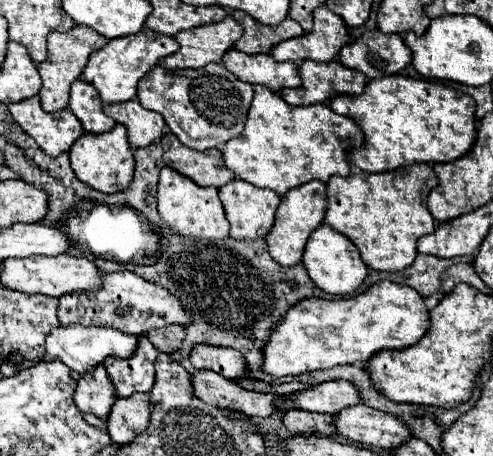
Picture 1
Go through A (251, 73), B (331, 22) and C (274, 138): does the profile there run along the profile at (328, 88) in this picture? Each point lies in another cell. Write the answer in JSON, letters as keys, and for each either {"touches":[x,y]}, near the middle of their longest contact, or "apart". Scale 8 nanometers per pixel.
{"A":{"touches":[294,87]},"B":{"touches":[318,61]},"C":{"touches":[299,105]}}

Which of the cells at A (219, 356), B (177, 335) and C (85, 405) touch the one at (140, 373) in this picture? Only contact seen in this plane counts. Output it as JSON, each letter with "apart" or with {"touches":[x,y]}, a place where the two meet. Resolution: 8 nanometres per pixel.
{"A":"apart","B":{"touches":[151,344]},"C":{"touches":[110,380]}}

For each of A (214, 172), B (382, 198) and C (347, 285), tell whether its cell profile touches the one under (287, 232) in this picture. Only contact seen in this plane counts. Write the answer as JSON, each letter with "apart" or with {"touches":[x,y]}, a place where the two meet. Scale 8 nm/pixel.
{"A":"apart","B":{"touches":[326,202]},"C":{"touches":[307,240]}}

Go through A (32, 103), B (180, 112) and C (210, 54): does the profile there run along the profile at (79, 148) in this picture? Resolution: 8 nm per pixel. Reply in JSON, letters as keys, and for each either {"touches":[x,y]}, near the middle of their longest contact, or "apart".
{"A":{"touches":[75,141]},"B":"apart","C":"apart"}

